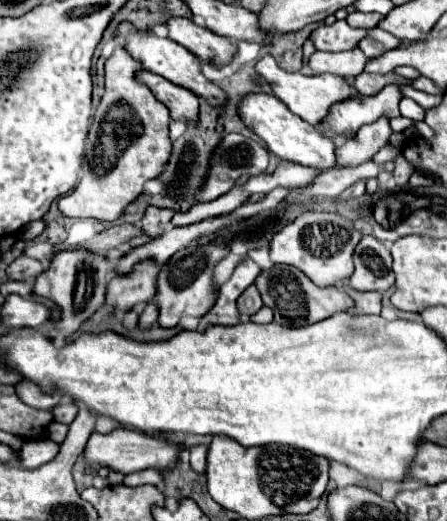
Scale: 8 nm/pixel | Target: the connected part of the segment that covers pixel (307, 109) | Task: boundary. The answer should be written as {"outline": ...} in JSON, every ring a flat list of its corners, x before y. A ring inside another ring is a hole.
{"outline":[[265,55,261,61,257,61,255,71,271,85,273,95,279,97,289,107,289,111,293,111,295,115,299,115,301,119,305,119,307,123,313,123,313,125,317,125,327,115,327,111,333,103,343,101,343,99,353,95,353,87,343,77,337,77,337,75,331,75,331,73,311,75,311,77,307,77,303,73,291,73,291,71,281,69,275,63,273,55]]}

